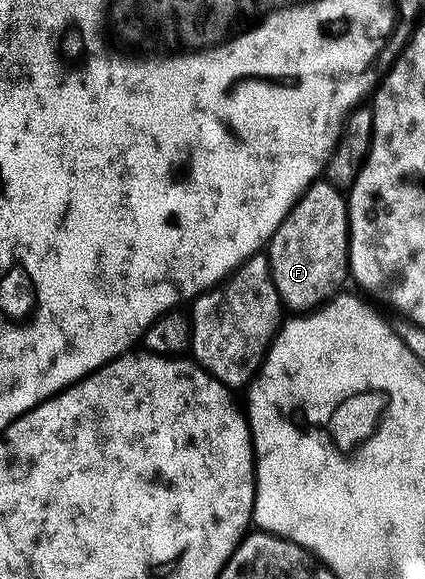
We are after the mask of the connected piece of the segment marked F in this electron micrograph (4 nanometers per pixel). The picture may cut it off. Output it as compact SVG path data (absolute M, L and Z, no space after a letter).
M325 180L314 182L276 228L268 243L270 278L278 300L290 312L313 312L348 282L350 223L343 191Z

